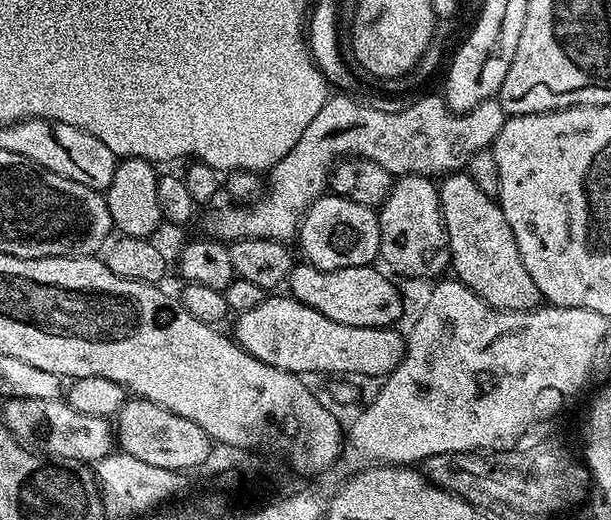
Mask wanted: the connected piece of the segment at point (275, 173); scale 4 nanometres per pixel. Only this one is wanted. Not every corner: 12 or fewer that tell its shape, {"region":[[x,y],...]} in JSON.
{"region":[[327,97],[260,196],[209,230],[293,243],[339,160],[438,180],[493,147],[497,100],[398,111]]}

